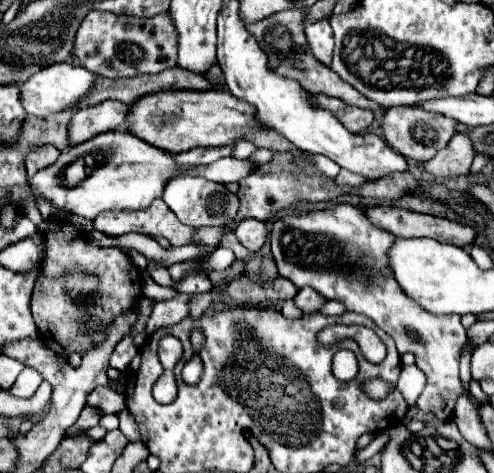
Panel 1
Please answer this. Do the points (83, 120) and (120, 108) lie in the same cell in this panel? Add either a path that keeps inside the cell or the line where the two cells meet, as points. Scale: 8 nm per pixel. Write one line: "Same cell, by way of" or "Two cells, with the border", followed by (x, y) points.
Same cell, by way of (99, 110)

